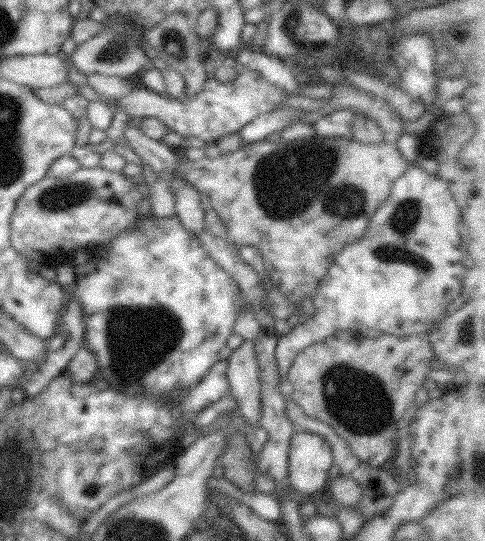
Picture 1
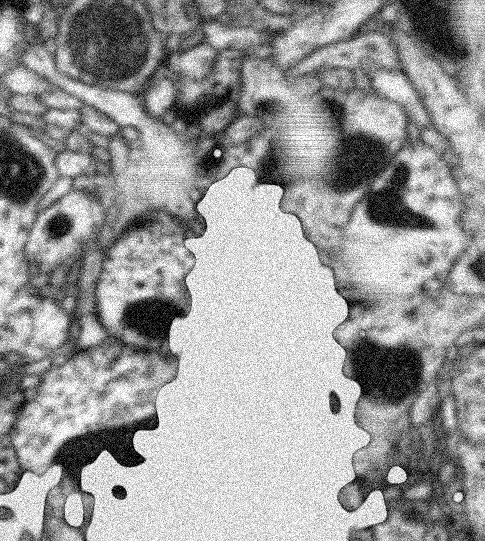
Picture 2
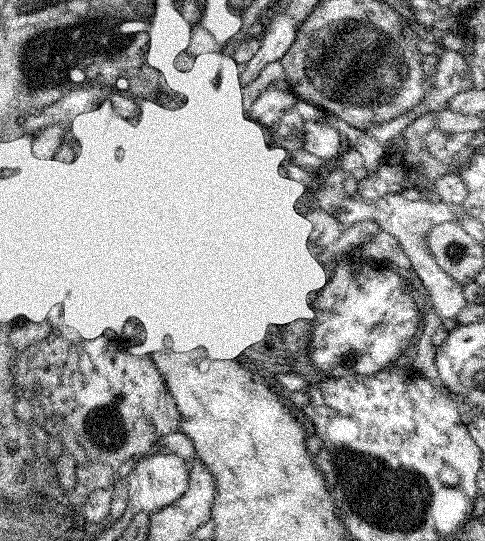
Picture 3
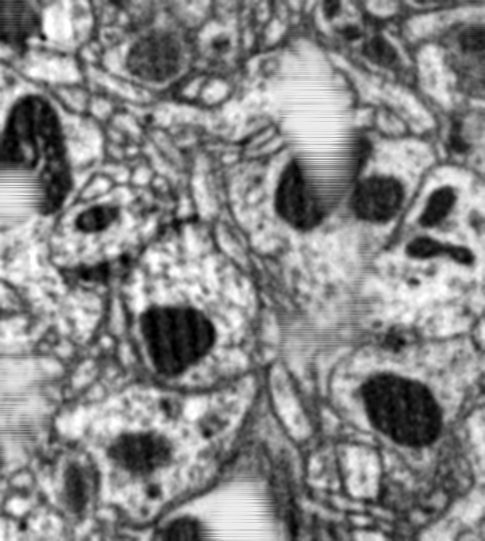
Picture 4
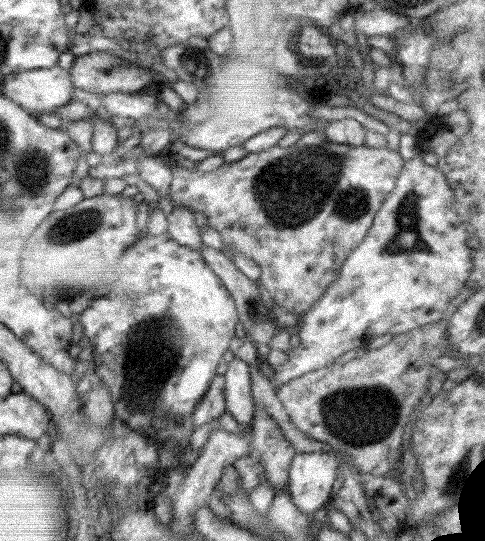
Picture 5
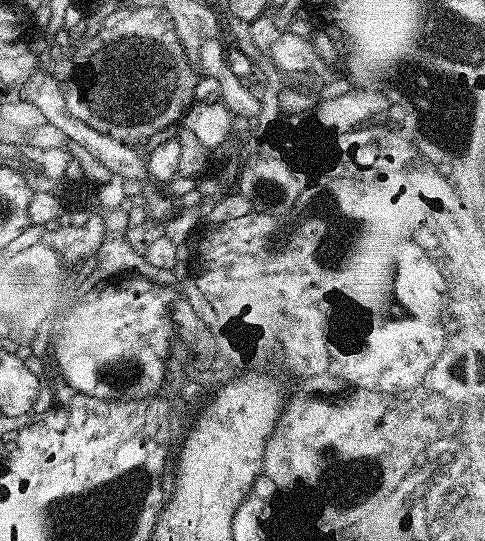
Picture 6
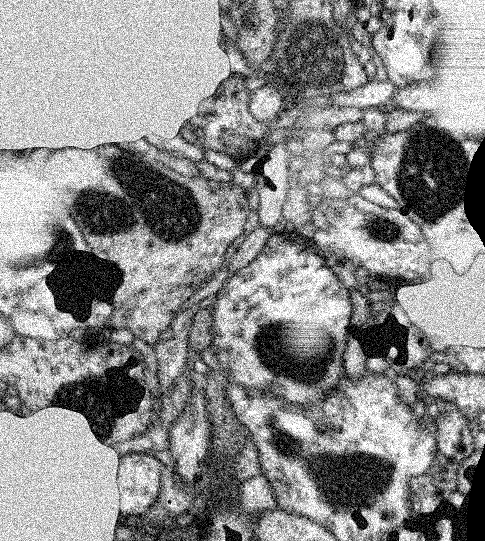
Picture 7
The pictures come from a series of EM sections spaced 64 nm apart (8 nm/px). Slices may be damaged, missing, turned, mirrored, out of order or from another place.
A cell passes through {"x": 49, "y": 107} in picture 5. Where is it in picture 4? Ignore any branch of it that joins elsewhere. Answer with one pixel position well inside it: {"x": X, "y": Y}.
{"x": 37, "y": 65}

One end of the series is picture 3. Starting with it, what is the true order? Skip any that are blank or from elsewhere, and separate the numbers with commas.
3, 6, 2, 7, 4, 1, 5

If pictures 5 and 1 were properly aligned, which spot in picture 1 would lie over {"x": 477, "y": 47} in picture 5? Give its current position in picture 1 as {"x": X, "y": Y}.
{"x": 484, "y": 38}

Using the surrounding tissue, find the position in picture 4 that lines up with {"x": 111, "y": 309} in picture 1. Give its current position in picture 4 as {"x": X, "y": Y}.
{"x": 148, "y": 314}

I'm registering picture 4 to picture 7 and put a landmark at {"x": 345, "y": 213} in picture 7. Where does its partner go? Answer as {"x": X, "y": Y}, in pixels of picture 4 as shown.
{"x": 125, "y": 205}

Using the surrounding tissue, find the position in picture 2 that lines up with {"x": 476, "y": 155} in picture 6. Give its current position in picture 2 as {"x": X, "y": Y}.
{"x": 476, "y": 50}

